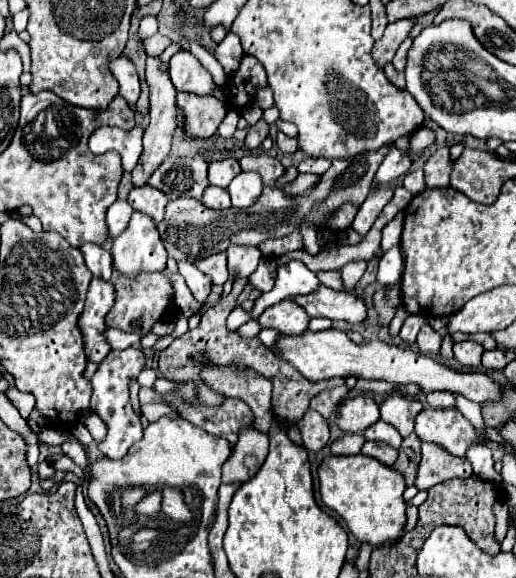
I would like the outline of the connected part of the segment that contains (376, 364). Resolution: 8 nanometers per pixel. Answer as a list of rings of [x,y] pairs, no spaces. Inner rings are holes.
[[[328,328],[320,332],[304,330],[302,334],[278,334],[274,342],[274,354],[288,364],[292,364],[304,378],[308,380],[328,380],[328,378],[364,378],[364,380],[388,380],[394,384],[418,384],[422,392],[434,392],[434,390],[448,390],[448,392],[460,392],[472,402],[484,402],[484,400],[496,400],[500,394],[500,386],[486,374],[462,374],[454,372],[446,366],[442,366],[438,360],[430,356],[420,356],[420,352],[402,350],[398,346],[390,346],[386,342],[364,342],[354,344],[344,332]]]

